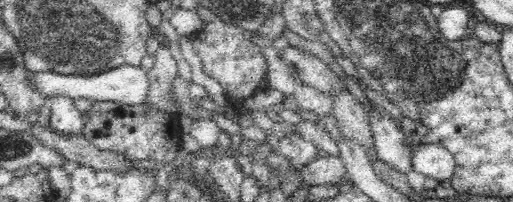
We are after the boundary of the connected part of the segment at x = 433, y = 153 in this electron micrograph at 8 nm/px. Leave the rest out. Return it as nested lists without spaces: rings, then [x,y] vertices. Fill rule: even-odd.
[[[424,144],[412,150],[412,168],[424,176],[444,182],[454,174],[454,155],[439,144]]]

